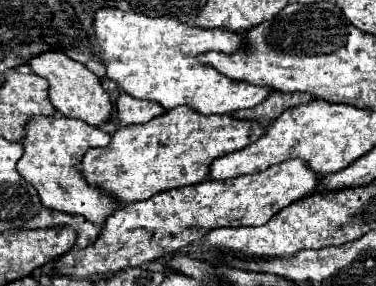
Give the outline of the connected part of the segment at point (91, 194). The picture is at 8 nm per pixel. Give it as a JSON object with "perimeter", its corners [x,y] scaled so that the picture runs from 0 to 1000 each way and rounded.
{"perimeter":[[[165,402],[80,409],[59,486],[64,542],[48,556],[43,591],[80,647],[90,647],[117,724],[197,752],[207,745],[223,752],[234,773],[271,787],[271,773],[282,773],[282,759],[309,731],[314,710],[293,682],[229,647],[213,612],[213,556],[239,514],[282,514],[287,500],[293,465],[271,458],[266,444],[245,444],[213,416],[176,416]]]}

